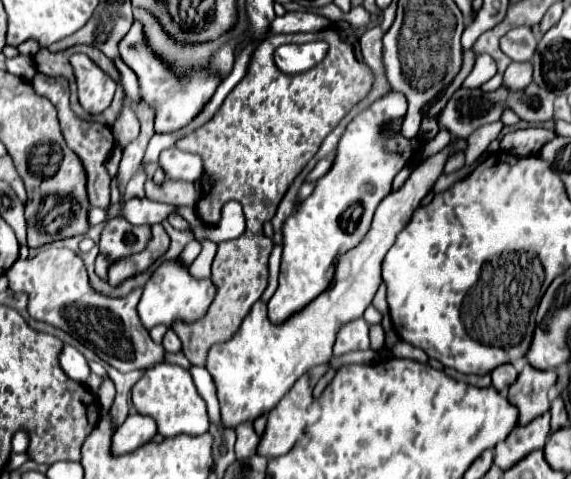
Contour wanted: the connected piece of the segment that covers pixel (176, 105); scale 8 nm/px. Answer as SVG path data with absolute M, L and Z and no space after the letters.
M135 23L129 31L129 35L123 39L125 43L121 43L119 51L121 51L121 59L137 73L139 77L139 87L141 87L141 97L149 103L155 103L159 105L159 111L157 111L157 119L155 119L155 131L157 133L163 133L163 131L175 131L183 125L187 125L201 109L203 105L211 99L211 95L215 93L217 85L219 85L219 79L207 71L207 75L199 75L199 79L191 79L191 83L179 83L169 71L167 67L157 59L153 57L153 53L147 49L145 41L143 41L143 33L141 33L141 27Z

